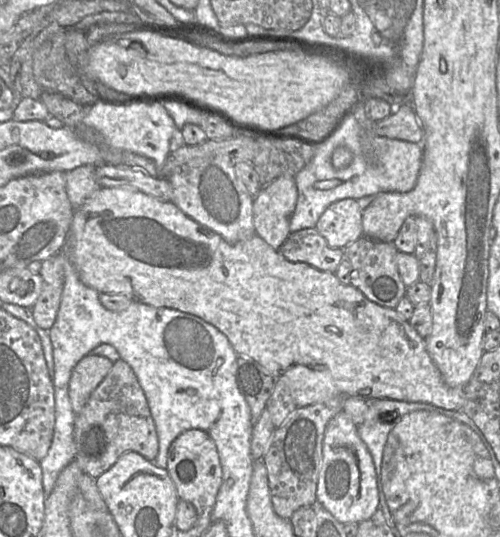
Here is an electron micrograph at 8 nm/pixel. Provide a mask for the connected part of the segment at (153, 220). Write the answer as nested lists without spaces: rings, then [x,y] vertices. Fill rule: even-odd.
[[[99,187],[81,207],[74,210],[70,230],[61,252],[64,255],[69,252],[69,260],[74,265],[80,280],[98,293],[124,294],[132,301],[154,307],[177,309],[212,324],[228,338],[238,355],[252,358],[274,379],[282,379],[298,408],[321,403],[333,397],[386,398],[404,402],[421,402],[446,410],[461,410],[465,404],[464,388],[449,387],[444,382],[426,349],[425,338],[421,337],[395,308],[383,307],[371,302],[354,286],[342,284],[335,273],[318,270],[307,263],[288,261],[257,234],[236,243],[229,243],[216,232],[187,216],[172,201],[156,199],[131,187]]]

